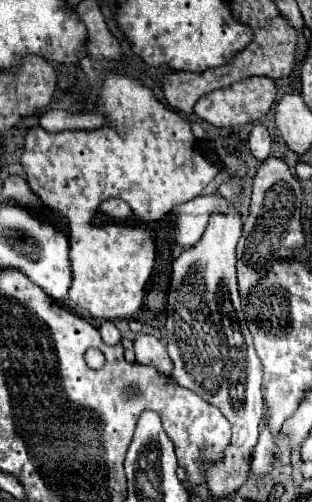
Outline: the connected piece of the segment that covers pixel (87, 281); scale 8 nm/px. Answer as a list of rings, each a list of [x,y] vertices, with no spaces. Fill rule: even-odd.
[[[108,75],[102,85],[98,111],[108,115],[110,125],[96,131],[48,133],[42,127],[28,129],[20,163],[30,189],[42,199],[46,207],[58,211],[69,222],[70,263],[74,273],[74,281],[68,291],[69,298],[82,305],[93,318],[135,318],[140,312],[145,287],[156,261],[156,239],[148,223],[158,222],[173,206],[200,195],[218,171],[198,151],[198,143],[192,135],[190,123],[158,103],[152,91],[140,85],[140,81],[126,75]],[[110,197],[126,201],[139,223],[134,227],[116,223],[94,223],[92,218],[99,213],[100,204]]]

